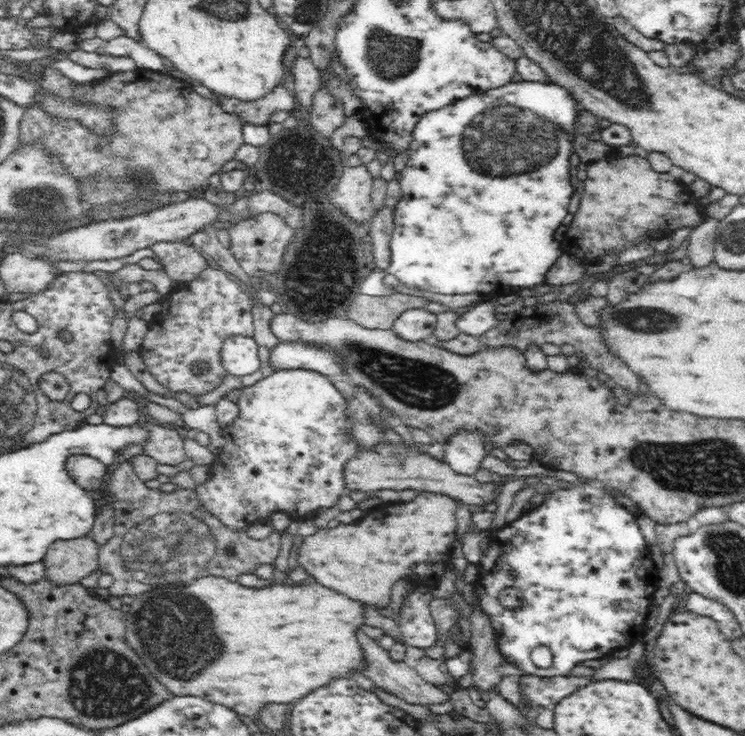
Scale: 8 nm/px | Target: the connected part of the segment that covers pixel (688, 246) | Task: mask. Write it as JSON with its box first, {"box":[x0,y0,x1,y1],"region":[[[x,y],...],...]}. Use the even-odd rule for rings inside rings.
{"box":[684,217,719,268],"region":[[[705,217],[698,226],[691,229],[684,244],[684,253],[689,257],[693,268],[702,268],[715,262],[718,225],[719,220],[716,218]]]}

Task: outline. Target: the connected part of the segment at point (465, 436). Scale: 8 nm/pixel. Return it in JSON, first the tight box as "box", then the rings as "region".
{"box":[443,432,492,476],"region":[[[460,432],[443,443],[445,462],[454,472],[468,476],[475,474],[492,448],[490,439],[486,441],[486,436],[479,436],[475,432]]]}

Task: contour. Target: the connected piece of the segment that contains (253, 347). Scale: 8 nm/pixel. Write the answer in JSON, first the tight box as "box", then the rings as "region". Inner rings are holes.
{"box":[222,336,262,376],"region":[[[235,336],[224,341],[222,365],[232,376],[252,376],[262,362],[258,356],[258,343],[253,337]]]}

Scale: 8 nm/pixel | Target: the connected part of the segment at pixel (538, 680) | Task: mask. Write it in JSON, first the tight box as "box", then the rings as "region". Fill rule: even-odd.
{"box":[520,674,596,710],"region":[[[524,674],[520,691],[526,703],[544,706],[553,710],[562,699],[574,694],[578,688],[596,682],[594,678],[578,678],[574,675],[539,677]]]}

